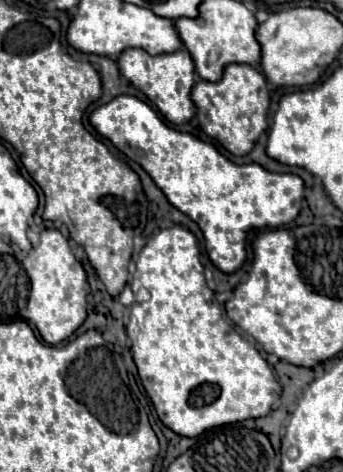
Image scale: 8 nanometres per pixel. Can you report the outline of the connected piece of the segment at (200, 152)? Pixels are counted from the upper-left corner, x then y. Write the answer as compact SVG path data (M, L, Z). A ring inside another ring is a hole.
M121 94L117 98L113 98L111 102L93 110L93 114L89 116L89 122L101 136L109 138L127 158L139 162L145 168L145 172L153 178L153 182L163 190L167 200L199 224L199 228L205 236L205 248L207 248L211 262L227 274L231 274L243 266L245 256L247 256L245 240L251 230L277 228L277 226L289 224L291 220L297 218L297 214L301 210L305 186L297 174L269 172L259 164L243 164L243 166L233 164L213 144L203 142L187 132L169 128L149 104L145 104L143 100L139 100L135 96Z

